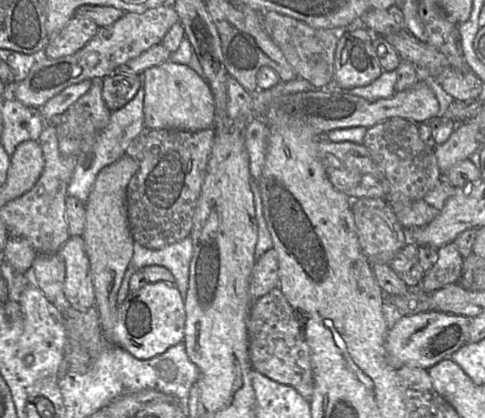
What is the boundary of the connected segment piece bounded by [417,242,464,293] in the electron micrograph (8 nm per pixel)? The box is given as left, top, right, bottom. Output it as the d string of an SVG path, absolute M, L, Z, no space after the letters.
M453 242L438 248L436 253L436 262L424 273L417 287L425 293L431 293L445 286L456 284L461 277L464 258Z

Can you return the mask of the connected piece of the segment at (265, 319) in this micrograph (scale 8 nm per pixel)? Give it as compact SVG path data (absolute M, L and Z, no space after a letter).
M279 286L253 302L247 329L253 369L274 381L293 387L310 402L314 391L314 379L310 349L303 333L303 320L289 304Z

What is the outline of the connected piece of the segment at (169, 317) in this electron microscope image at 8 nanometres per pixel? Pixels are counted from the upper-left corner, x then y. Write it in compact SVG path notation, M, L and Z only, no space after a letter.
M148 282L139 290L130 291L118 306L117 320L111 331L110 341L127 350L135 358L147 360L183 342L185 324L185 303L175 284Z

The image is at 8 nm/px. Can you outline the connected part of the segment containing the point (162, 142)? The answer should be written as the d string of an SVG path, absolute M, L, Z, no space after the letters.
M144 127L130 142L126 154L139 163L138 171L130 179L126 190L127 212L134 242L149 249L159 249L190 235L214 137L214 127L199 131Z

